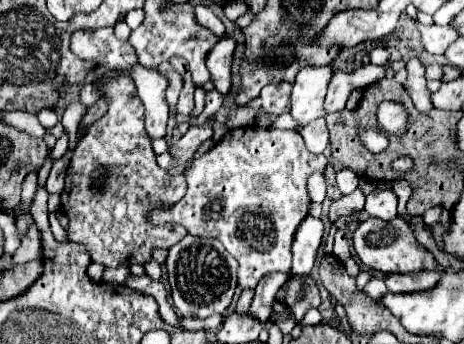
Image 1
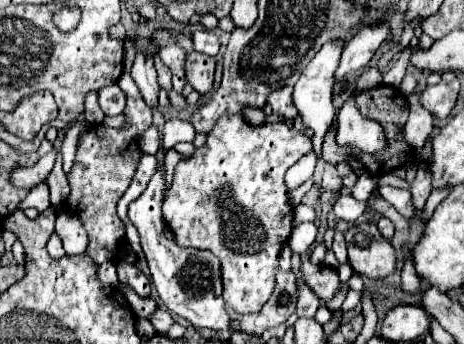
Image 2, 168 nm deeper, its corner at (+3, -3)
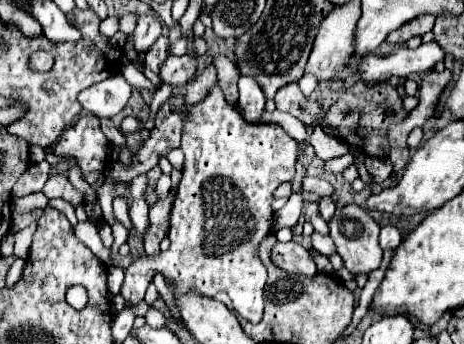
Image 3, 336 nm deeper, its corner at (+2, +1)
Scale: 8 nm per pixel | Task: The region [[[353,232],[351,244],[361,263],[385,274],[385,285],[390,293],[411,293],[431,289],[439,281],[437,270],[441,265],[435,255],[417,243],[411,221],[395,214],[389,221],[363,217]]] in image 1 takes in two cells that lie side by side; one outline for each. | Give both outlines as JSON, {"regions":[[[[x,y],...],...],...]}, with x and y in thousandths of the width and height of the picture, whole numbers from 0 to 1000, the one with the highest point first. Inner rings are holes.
{"regions":[[[[851,622],[838,642],[810,631],[782,631],[772,654],[769,669],[761,674],[756,709],[778,765],[793,779],[825,797],[877,797],[912,785],[942,791],[950,776],[938,741],[899,706],[886,642],[877,631]]],[[[912,785],[877,797],[830,797],[828,820],[841,852],[886,852],[933,837],[946,808],[946,794]]]]}

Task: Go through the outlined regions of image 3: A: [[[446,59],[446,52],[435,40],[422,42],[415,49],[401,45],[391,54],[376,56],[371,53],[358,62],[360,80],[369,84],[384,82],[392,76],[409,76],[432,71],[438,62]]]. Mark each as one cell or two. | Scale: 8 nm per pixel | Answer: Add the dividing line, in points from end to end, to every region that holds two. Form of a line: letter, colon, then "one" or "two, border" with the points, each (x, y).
A: one

